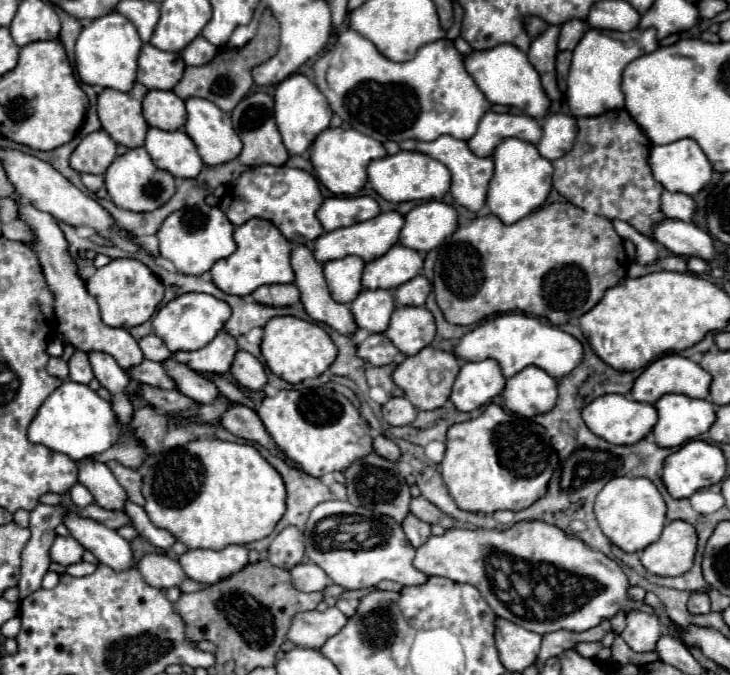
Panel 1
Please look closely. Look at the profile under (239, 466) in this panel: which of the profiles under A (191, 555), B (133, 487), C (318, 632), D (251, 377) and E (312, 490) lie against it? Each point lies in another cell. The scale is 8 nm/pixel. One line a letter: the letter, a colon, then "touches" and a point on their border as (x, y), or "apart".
A: touches (215, 549)
B: touches (141, 487)
C: apart
D: apart
E: touches (267, 462)

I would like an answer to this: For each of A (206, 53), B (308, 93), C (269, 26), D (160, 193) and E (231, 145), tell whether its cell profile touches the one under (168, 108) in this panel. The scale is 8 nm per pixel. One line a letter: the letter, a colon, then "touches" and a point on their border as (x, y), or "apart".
A: apart
B: apart
C: touches (177, 95)
D: apart
E: touches (186, 114)

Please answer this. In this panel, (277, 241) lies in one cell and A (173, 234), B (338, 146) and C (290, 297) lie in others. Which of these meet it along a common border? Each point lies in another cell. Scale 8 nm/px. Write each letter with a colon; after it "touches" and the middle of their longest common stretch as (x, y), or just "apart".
A: touches (230, 254)
B: apart
C: touches (271, 284)

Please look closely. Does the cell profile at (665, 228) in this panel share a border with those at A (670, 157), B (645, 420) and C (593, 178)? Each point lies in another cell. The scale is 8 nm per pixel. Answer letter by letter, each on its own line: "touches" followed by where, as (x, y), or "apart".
A: apart
B: apart
C: touches (655, 226)

